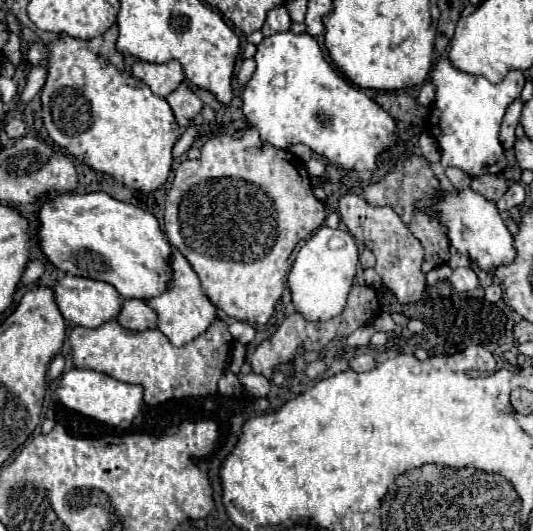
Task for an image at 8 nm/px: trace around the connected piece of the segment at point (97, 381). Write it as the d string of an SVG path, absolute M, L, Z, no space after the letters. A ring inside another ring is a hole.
M73 368L61 376L57 384L57 396L69 410L95 418L109 426L119 426L119 424L131 424L133 418L139 414L141 404L143 404L143 386L125 384L95 370Z

